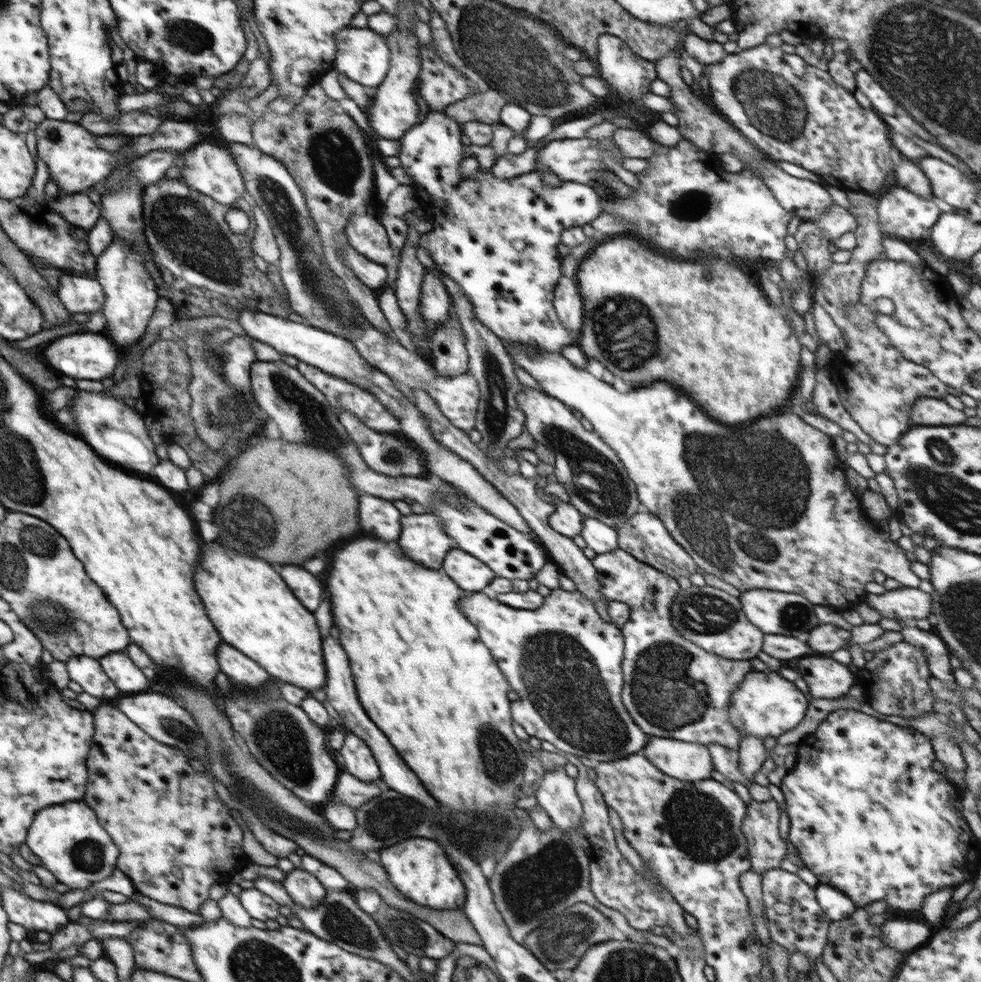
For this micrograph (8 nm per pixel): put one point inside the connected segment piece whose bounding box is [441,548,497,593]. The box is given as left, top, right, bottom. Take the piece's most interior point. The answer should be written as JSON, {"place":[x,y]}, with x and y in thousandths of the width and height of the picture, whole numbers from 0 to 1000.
{"place":[478,584]}

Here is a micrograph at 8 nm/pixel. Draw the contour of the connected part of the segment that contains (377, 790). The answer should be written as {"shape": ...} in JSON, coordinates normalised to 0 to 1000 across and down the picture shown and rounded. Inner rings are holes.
{"shape":[[[348,783],[335,817],[352,819],[361,824],[367,823],[377,814],[385,811],[391,802],[392,799],[387,792],[373,797]]]}

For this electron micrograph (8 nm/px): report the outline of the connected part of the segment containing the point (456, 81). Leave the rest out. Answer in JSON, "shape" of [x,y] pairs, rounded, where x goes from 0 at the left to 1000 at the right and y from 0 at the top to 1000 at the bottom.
{"shape":[[[441,43],[426,47],[428,57],[428,77],[426,77],[429,99],[437,112],[454,112],[456,108],[479,98],[485,93],[485,84],[473,77],[461,66],[453,64]]]}

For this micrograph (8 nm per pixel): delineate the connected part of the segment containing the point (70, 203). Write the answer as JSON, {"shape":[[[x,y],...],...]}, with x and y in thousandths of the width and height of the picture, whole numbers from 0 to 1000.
{"shape":[[[84,196],[67,199],[55,205],[52,211],[65,224],[87,234],[93,233],[103,221],[102,211]]]}

